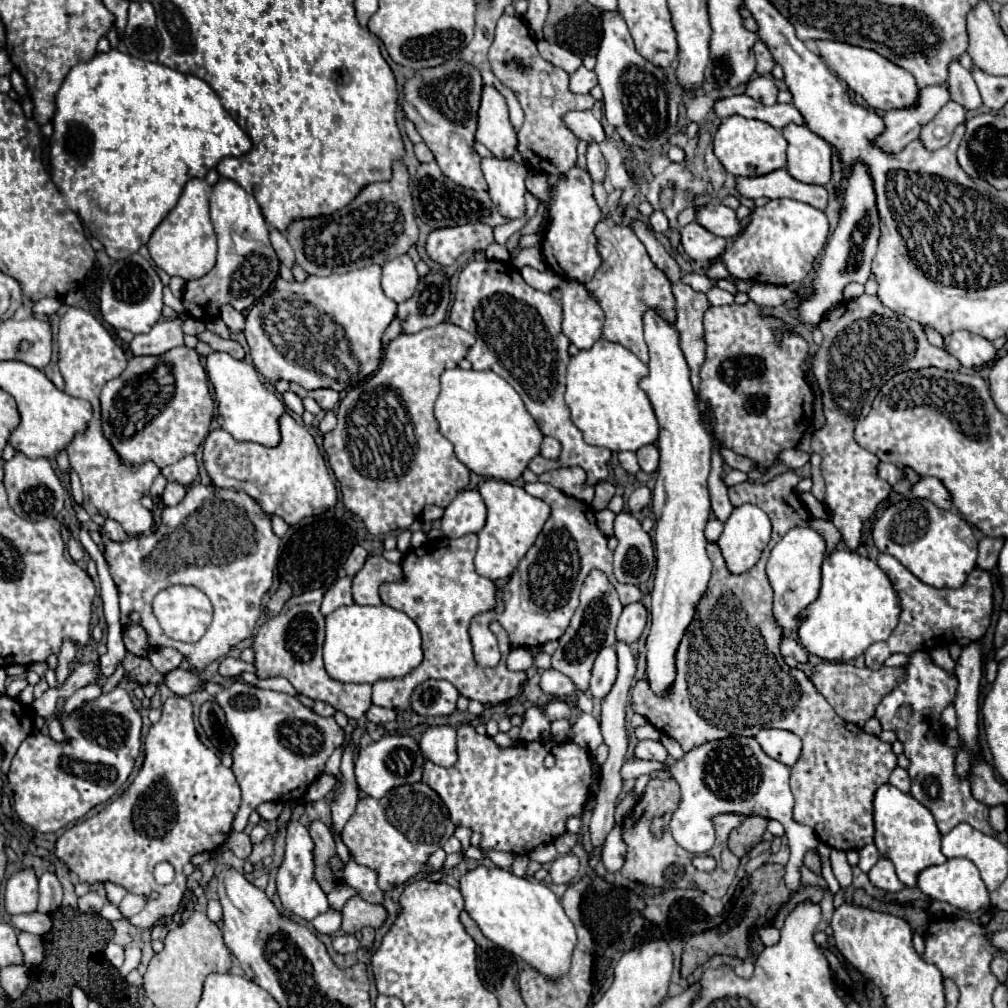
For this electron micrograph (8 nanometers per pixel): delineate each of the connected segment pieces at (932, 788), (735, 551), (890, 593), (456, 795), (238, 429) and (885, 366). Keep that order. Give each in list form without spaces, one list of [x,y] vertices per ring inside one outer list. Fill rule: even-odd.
[[[916,651],[910,655],[910,663],[906,665],[906,681],[902,681],[892,693],[888,693],[876,709],[876,719],[880,719],[882,729],[896,729],[898,739],[904,743],[904,755],[910,759],[910,781],[912,789],[910,795],[924,803],[928,811],[932,811],[936,825],[942,835],[954,829],[958,823],[968,823],[974,829],[996,835],[994,829],[988,825],[988,807],[976,801],[970,793],[968,779],[958,779],[954,775],[954,759],[956,749],[948,747],[938,735],[942,733],[940,715],[946,705],[950,705],[956,697],[958,681],[954,675],[940,669],[924,651]],[[900,707],[910,707],[912,715],[908,719],[898,717]]]
[[[740,505],[724,523],[718,539],[726,565],[732,573],[744,573],[756,565],[770,541],[770,519],[756,505]]]
[[[834,551],[830,553],[824,563],[822,563],[822,589],[820,595],[814,603],[810,603],[800,619],[798,625],[798,641],[810,655],[816,655],[824,661],[850,661],[878,641],[886,641],[894,627],[898,625],[898,615],[900,615],[900,605],[898,605],[898,595],[888,579],[888,575],[868,557],[858,555],[856,551]]]
[[[462,725],[458,729],[456,765],[446,769],[426,761],[422,781],[446,803],[454,825],[466,825],[482,833],[480,849],[526,855],[542,843],[552,843],[566,831],[566,821],[584,811],[592,785],[592,759],[580,745],[570,741],[558,745],[552,769],[544,767],[544,757],[542,743],[532,741],[502,749],[488,735],[478,735],[474,727]]]
[[[212,351],[206,357],[206,373],[216,391],[220,427],[238,441],[254,441],[254,443],[262,443],[266,447],[276,447],[280,443],[278,419],[286,409],[284,409],[282,399],[278,395],[270,393],[262,385],[254,365],[248,365],[246,361],[238,361],[234,357],[230,357],[228,353]]]
[[[860,295],[818,323],[824,341],[812,359],[812,373],[822,393],[826,425],[812,435],[812,451],[822,457],[826,507],[848,549],[860,547],[864,521],[876,517],[876,507],[888,497],[890,485],[878,477],[878,457],[854,441],[856,423],[868,415],[880,387],[900,371],[938,367],[958,371],[956,357],[928,343],[924,329],[880,303],[876,295]]]

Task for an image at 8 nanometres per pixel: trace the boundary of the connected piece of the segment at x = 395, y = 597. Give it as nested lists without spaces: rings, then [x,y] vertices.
[[[464,535],[460,539],[438,537],[430,539],[418,549],[410,549],[400,567],[404,577],[400,581],[388,581],[380,585],[380,599],[398,611],[404,611],[422,631],[422,663],[400,679],[382,679],[372,685],[372,703],[392,709],[410,709],[410,695],[416,685],[426,679],[446,679],[460,695],[476,699],[482,705],[498,705],[514,699],[526,681],[526,673],[508,671],[506,655],[494,669],[480,667],[474,661],[472,645],[468,637],[470,619],[482,611],[494,609],[496,585],[478,575],[474,569],[476,535]]]

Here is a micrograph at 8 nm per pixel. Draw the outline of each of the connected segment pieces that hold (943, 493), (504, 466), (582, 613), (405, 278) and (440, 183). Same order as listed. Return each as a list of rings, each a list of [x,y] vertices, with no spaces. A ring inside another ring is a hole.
[[[922,477],[914,487],[912,487],[912,495],[914,497],[924,497],[930,499],[934,505],[938,505],[940,509],[952,509],[952,497],[948,493],[948,489],[942,485],[940,479],[936,477]]]
[[[460,367],[446,369],[440,375],[440,383],[442,383],[442,389],[436,399],[434,411],[436,411],[436,419],[440,423],[440,433],[454,445],[456,457],[476,475],[494,477],[494,479],[502,479],[502,481],[518,479],[522,475],[522,471],[528,467],[530,459],[540,453],[544,435],[538,429],[532,415],[526,411],[524,401],[514,391],[514,387],[510,383],[506,383],[494,371],[474,371],[474,369],[464,371]]]
[[[592,569],[580,591],[580,607],[574,613],[568,631],[558,639],[560,647],[552,655],[552,667],[556,671],[568,675],[572,679],[572,683],[576,685],[576,691],[582,691],[582,693],[588,691],[590,671],[592,671],[592,663],[594,663],[596,655],[600,653],[600,649],[612,647],[616,643],[614,629],[616,629],[616,621],[618,621],[620,613],[622,613],[622,605],[618,601],[616,589],[610,585],[608,577],[602,571]]]
[[[408,255],[394,257],[382,265],[382,289],[396,303],[402,303],[412,297],[418,279],[420,277],[416,273],[414,261]]]
[[[436,161],[432,163],[424,163],[418,167],[416,177],[414,177],[414,189],[416,193],[412,193],[414,199],[414,211],[418,215],[418,219],[422,223],[426,223],[432,229],[440,229],[440,227],[456,227],[456,225],[466,225],[466,223],[488,223],[490,227],[508,223],[508,219],[504,219],[496,205],[490,201],[488,193],[484,191],[466,191],[464,187],[452,183],[448,177],[442,175],[440,167]]]

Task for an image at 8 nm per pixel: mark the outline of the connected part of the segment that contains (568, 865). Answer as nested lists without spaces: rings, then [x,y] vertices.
[[[568,853],[568,855],[560,855],[558,859],[554,859],[550,865],[548,865],[548,873],[552,877],[554,883],[572,883],[572,879],[576,877],[580,869],[580,861],[576,855]]]

